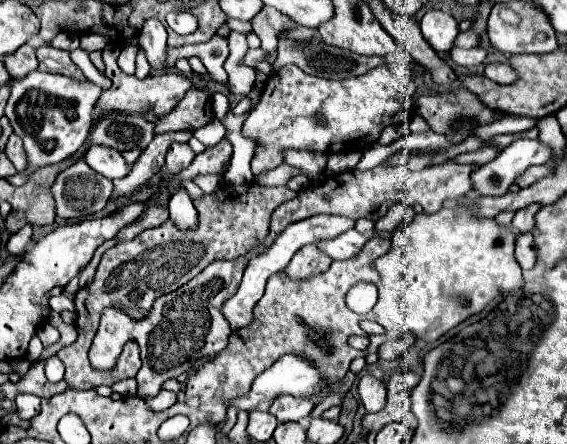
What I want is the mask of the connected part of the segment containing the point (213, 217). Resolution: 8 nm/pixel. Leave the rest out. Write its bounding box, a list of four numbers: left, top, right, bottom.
[56,182,296,390]

